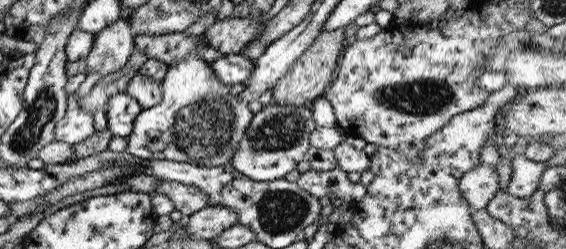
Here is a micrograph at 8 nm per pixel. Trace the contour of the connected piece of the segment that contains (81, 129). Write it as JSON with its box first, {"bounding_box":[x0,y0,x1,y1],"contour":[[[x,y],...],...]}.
{"bounding_box":[53,108,94,145],"contour":[[[81,108],[64,111],[63,117],[53,128],[53,139],[69,145],[79,143],[94,133],[92,123],[92,112]]]}

